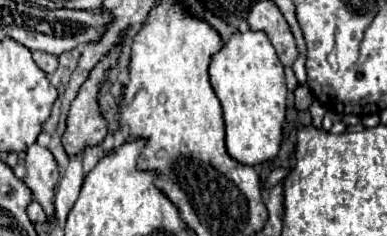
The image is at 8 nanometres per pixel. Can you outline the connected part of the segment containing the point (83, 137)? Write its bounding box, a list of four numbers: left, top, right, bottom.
[63,43,121,155]

